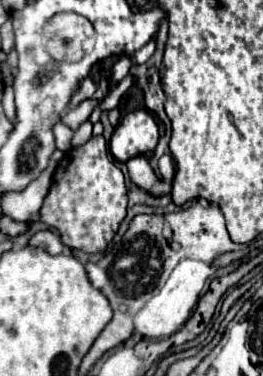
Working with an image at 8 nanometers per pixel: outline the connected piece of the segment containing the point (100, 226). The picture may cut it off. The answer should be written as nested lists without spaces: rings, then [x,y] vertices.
[[[92,137],[82,147],[70,149],[58,163],[38,219],[48,227],[58,229],[66,247],[92,255],[106,251],[118,233],[118,227],[126,217],[126,203],[128,189],[122,171],[112,161],[104,137]]]

